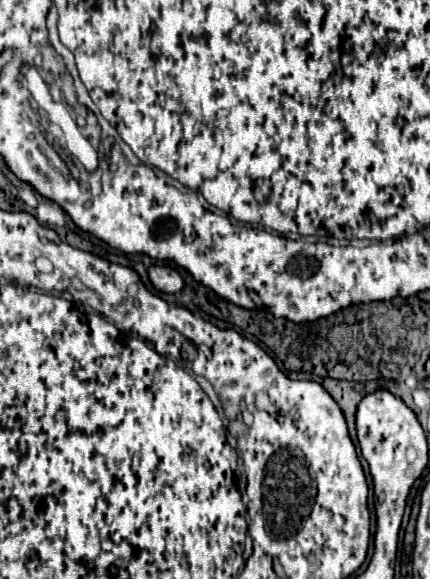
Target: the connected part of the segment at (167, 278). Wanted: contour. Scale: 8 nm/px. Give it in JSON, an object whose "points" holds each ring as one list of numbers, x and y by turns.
{"points":[[152,265,148,269,148,277,150,277,150,283,154,285,154,289,158,289,162,293,178,293,184,287,184,281,178,275,178,271,168,265]]}

